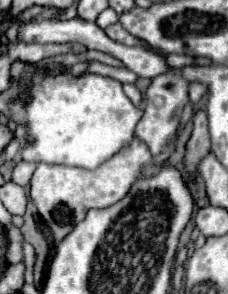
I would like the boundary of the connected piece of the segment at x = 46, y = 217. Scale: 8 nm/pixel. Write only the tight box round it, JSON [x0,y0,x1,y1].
[30,138,152,242]

